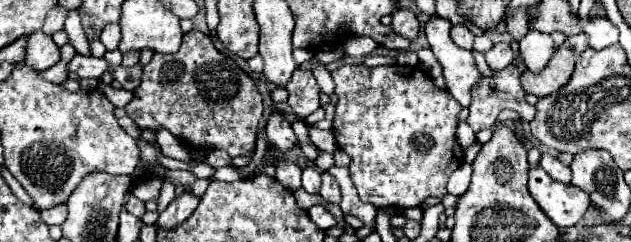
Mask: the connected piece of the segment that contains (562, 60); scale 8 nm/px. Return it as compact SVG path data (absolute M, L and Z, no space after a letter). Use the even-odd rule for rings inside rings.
M584 34L568 36L564 40L564 44L556 48L556 52L552 54L552 58L548 60L548 64L544 66L544 70L540 74L534 74L530 70L522 72L522 76L520 76L522 88L528 94L534 94L538 98L560 90L560 86L564 86L564 82L568 82L568 78L572 76L576 56L580 56L586 48L588 48L588 44L586 44Z

